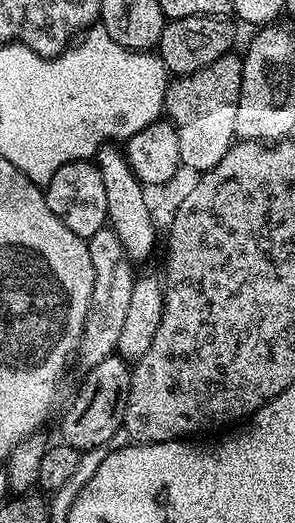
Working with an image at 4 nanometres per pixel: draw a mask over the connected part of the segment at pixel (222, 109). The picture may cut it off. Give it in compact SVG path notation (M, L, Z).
M235 52L223 53L202 71L185 77L173 76L164 96L163 116L178 137L178 155L181 165L194 167L200 174L218 167L222 155L230 151L237 140L234 122L238 112L238 99L242 91L243 60Z

